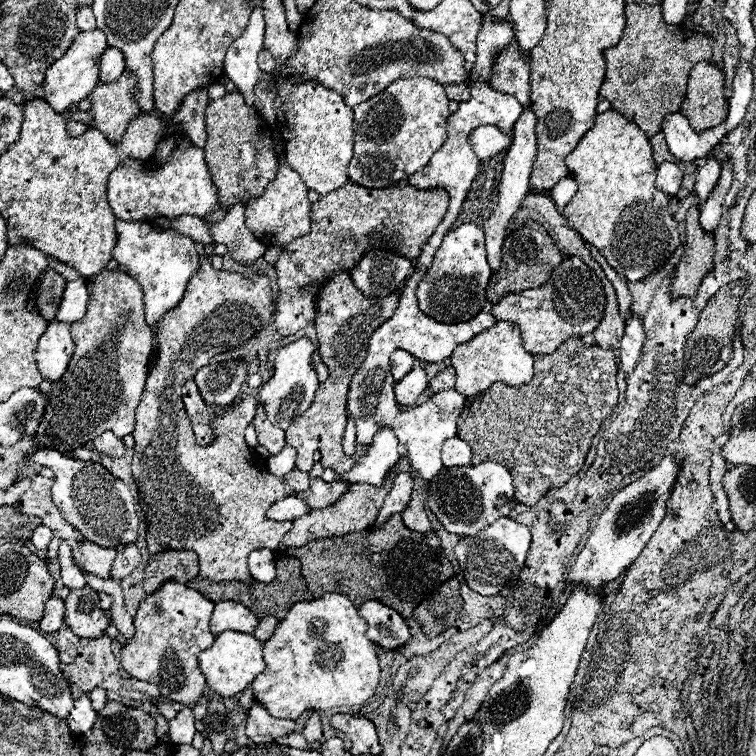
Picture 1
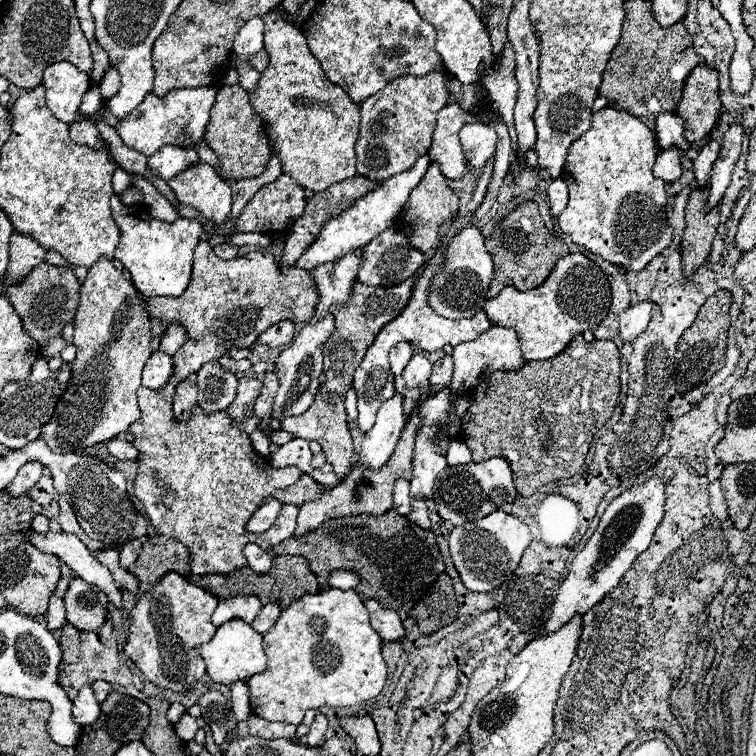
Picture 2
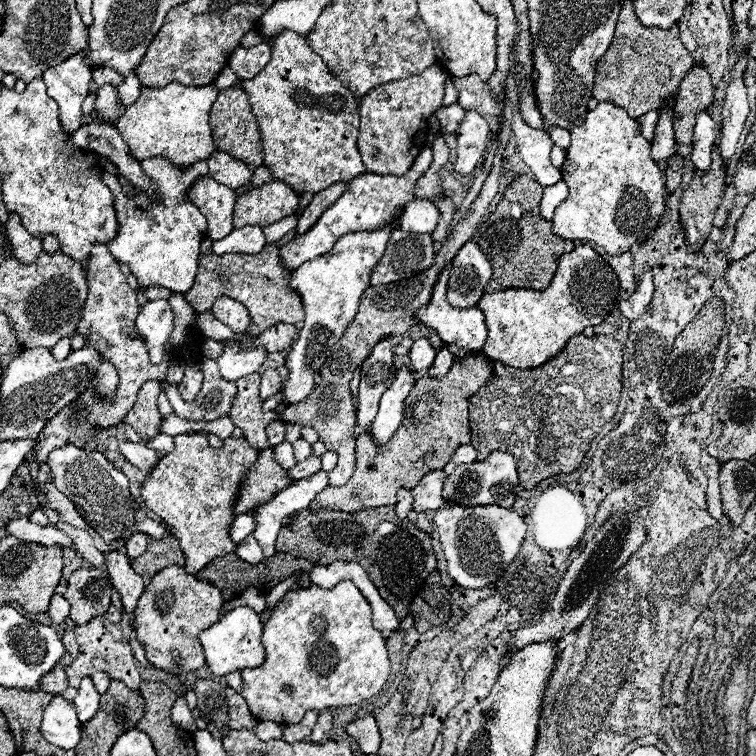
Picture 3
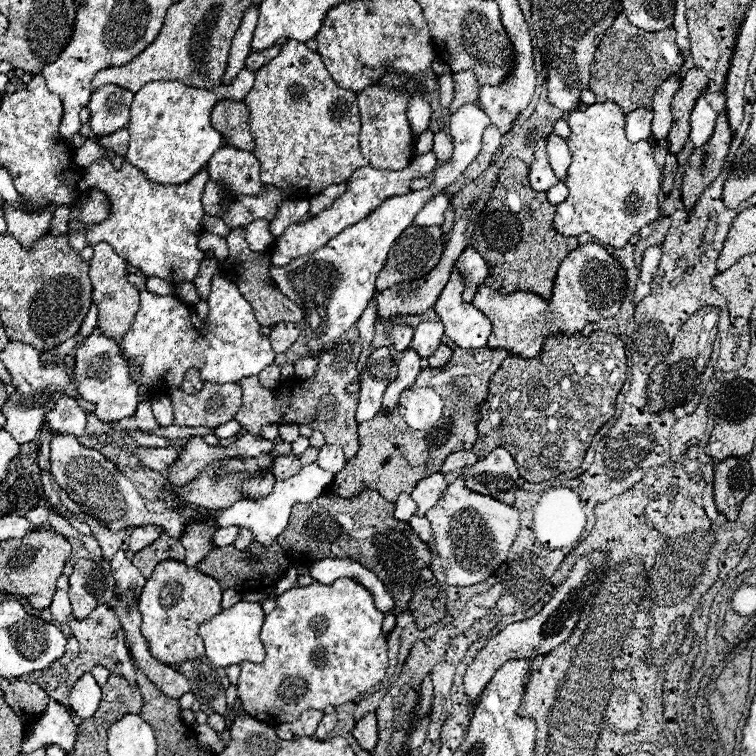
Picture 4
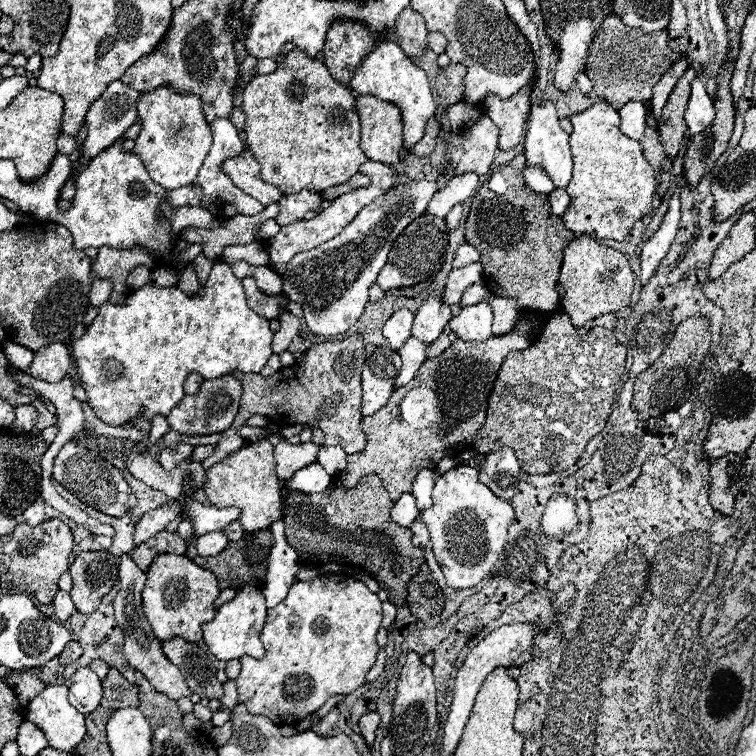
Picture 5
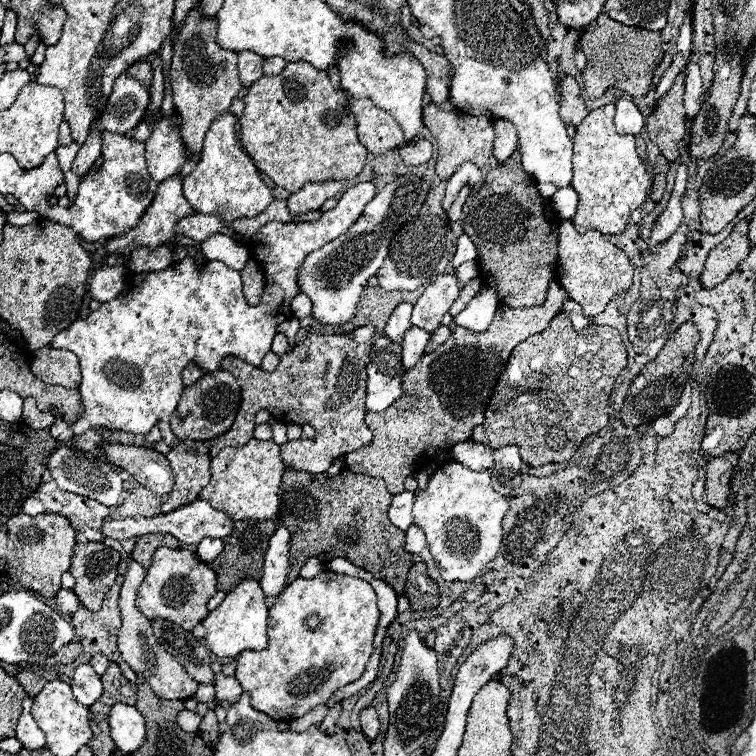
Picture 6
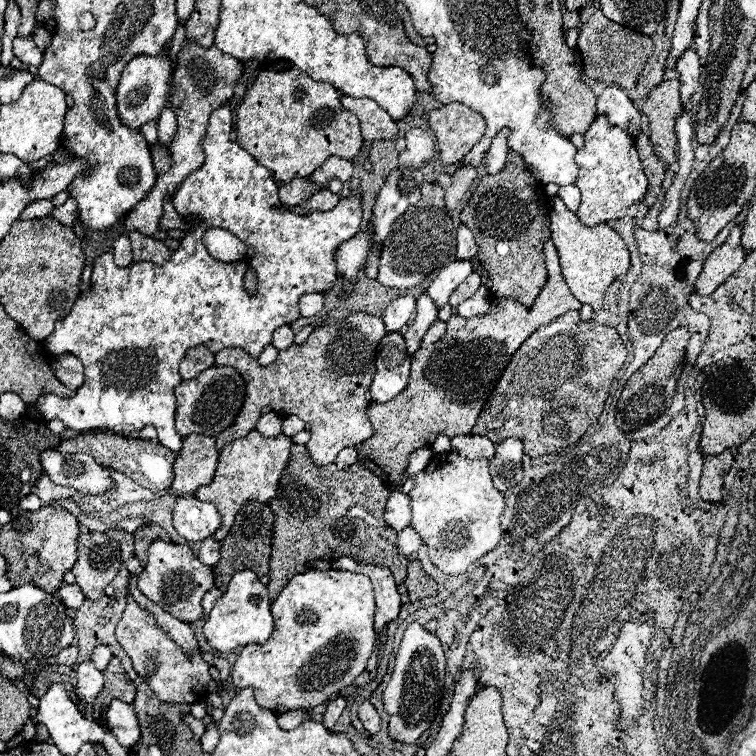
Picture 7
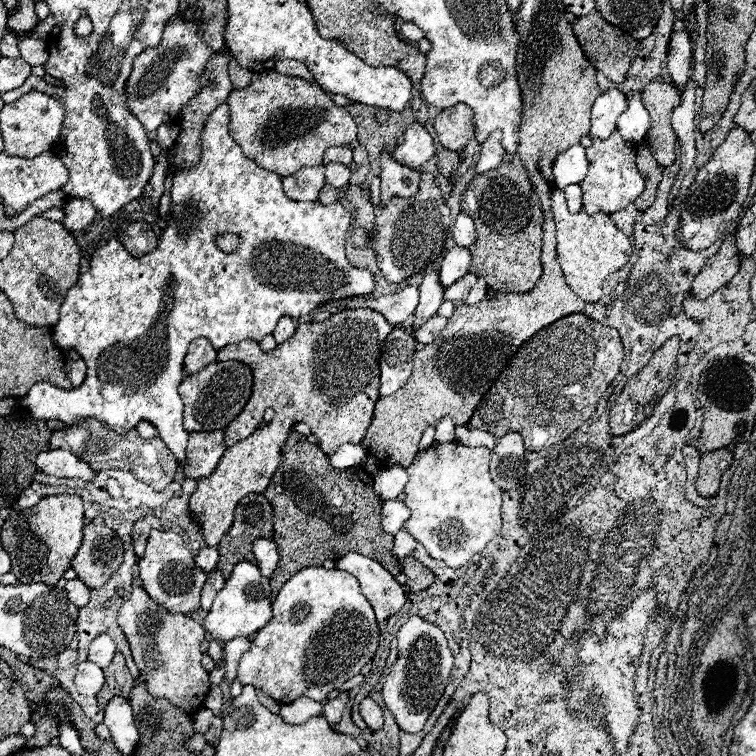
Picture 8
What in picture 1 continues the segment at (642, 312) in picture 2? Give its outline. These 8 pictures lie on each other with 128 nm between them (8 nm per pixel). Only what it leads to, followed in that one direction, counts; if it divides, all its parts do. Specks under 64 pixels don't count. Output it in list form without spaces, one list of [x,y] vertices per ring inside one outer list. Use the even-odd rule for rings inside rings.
[[[632,316],[626,322],[624,328],[624,336],[620,342],[620,368],[624,370],[626,378],[634,372],[638,356],[642,352],[644,346],[644,328],[642,328],[642,320],[638,316]]]

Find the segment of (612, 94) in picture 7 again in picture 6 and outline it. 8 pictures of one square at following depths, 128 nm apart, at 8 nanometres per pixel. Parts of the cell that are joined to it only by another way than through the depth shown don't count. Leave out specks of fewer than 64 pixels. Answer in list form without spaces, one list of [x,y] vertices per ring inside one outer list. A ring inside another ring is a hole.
[[[622,98],[616,102],[616,116],[614,116],[614,126],[616,126],[616,132],[620,134],[640,134],[642,128],[644,128],[644,118],[638,110],[638,106],[628,100],[628,98]]]

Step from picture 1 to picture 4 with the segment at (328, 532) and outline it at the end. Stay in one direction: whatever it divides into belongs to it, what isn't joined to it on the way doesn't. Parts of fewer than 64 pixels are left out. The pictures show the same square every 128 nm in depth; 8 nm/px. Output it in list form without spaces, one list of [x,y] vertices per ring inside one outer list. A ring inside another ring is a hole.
[[[456,346],[450,362],[444,368],[422,370],[412,388],[402,394],[390,416],[380,412],[376,418],[358,426],[360,450],[346,464],[346,468],[334,476],[330,492],[352,498],[364,488],[372,488],[380,492],[384,500],[394,502],[400,492],[410,494],[422,478],[440,472],[448,454],[458,452],[460,448],[472,450],[478,438],[476,408],[486,398],[490,376],[508,356],[510,352],[490,350],[488,346],[478,350]]]

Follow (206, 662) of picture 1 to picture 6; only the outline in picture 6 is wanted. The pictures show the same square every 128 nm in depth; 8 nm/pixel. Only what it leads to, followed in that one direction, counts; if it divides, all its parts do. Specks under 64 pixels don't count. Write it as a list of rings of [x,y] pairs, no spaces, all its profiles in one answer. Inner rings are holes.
[[[244,580],[226,600],[202,620],[206,628],[206,644],[220,658],[236,658],[244,650],[264,650],[268,646],[268,606],[266,596],[256,580]]]

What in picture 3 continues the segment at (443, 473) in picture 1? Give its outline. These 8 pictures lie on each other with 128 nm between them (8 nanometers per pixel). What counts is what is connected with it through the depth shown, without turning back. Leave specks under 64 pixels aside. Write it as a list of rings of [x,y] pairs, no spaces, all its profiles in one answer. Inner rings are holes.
[[[494,450],[484,462],[472,462],[458,466],[450,476],[444,480],[442,498],[454,504],[464,506],[476,506],[476,504],[500,504],[502,508],[512,508],[516,500],[516,488],[518,488],[518,474],[516,474],[516,460],[508,452]]]

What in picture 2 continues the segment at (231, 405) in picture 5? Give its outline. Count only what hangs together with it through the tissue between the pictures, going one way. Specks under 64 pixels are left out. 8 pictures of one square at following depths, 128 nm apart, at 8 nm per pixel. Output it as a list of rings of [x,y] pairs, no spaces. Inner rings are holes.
[[[218,360],[204,364],[198,370],[198,386],[200,386],[198,404],[200,404],[200,408],[206,414],[228,408],[232,404],[232,400],[236,398],[238,382],[240,382],[238,376],[234,376],[232,372],[224,372],[224,368],[220,366]]]

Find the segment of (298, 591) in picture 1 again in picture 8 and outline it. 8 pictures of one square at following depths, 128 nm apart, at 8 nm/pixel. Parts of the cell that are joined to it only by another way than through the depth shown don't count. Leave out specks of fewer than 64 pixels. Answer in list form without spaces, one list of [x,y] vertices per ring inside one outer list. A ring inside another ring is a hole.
[[[248,494],[244,496],[236,510],[234,510],[234,524],[232,528],[222,536],[220,544],[218,544],[218,552],[220,552],[220,560],[218,560],[218,566],[216,570],[228,578],[232,568],[242,562],[242,560],[248,560],[252,564],[258,564],[256,558],[254,558],[254,552],[252,552],[252,544],[258,540],[258,538],[270,538],[272,536],[272,506],[270,502],[262,496],[262,494]]]

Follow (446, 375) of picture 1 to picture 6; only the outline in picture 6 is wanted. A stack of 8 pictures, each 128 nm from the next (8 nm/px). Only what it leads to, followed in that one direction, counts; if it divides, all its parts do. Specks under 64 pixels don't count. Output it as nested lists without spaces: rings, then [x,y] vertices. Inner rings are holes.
[[[440,326],[440,328],[432,334],[432,338],[430,338],[428,346],[426,346],[426,352],[434,352],[440,344],[444,344],[444,340],[448,340],[448,336],[450,336],[450,328],[448,328],[448,326]]]

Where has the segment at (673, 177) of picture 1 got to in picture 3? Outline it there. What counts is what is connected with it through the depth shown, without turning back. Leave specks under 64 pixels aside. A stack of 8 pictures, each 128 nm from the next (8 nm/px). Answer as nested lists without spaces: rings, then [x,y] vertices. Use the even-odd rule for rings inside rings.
[[[670,106],[660,110],[662,118],[658,128],[654,130],[654,140],[652,140],[652,160],[656,160],[658,168],[666,168],[668,160],[676,156],[676,138],[674,138],[674,128],[672,128],[672,110]]]

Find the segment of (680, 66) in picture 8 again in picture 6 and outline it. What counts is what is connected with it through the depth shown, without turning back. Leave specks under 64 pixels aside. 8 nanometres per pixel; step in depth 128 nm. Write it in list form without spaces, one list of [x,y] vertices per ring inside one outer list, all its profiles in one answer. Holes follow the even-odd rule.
[[[690,60],[690,64],[684,68],[686,74],[686,88],[684,88],[684,108],[688,120],[694,120],[702,108],[704,102],[704,88],[702,88],[702,76],[698,70],[698,64]]]

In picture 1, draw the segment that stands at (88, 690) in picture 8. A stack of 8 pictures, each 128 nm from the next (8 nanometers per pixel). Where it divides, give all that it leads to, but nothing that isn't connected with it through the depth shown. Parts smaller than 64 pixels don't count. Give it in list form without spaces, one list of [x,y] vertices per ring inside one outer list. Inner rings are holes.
[[[84,694],[74,702],[74,708],[68,716],[68,726],[72,734],[84,734],[94,726],[94,722],[96,722],[96,712],[92,710],[90,698]]]

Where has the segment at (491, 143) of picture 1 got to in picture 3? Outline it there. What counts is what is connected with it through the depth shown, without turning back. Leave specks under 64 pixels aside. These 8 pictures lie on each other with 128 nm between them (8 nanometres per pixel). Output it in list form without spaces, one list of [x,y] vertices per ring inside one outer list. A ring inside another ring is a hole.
[[[468,110],[464,122],[456,130],[456,142],[458,156],[454,168],[458,174],[472,174],[490,144],[488,122],[480,114]]]

